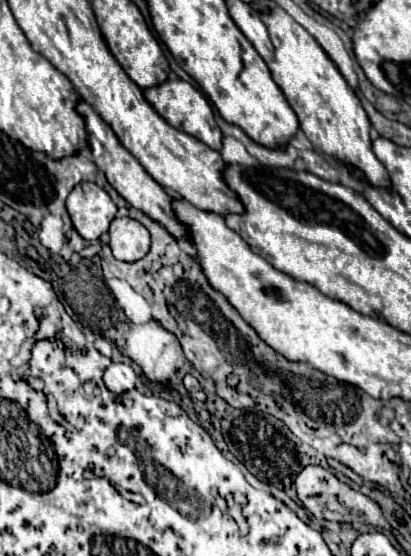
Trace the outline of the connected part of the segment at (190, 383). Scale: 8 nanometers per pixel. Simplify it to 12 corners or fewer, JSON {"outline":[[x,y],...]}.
{"outline":[[186,375],[184,387],[192,399],[204,401],[206,395],[202,391],[196,377]]}

